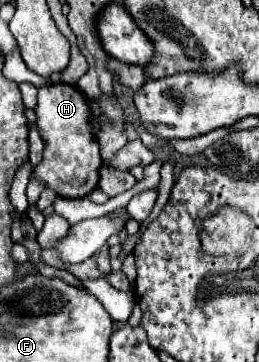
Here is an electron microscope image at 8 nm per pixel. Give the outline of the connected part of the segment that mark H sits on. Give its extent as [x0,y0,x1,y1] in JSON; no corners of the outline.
[33,84,103,200]

